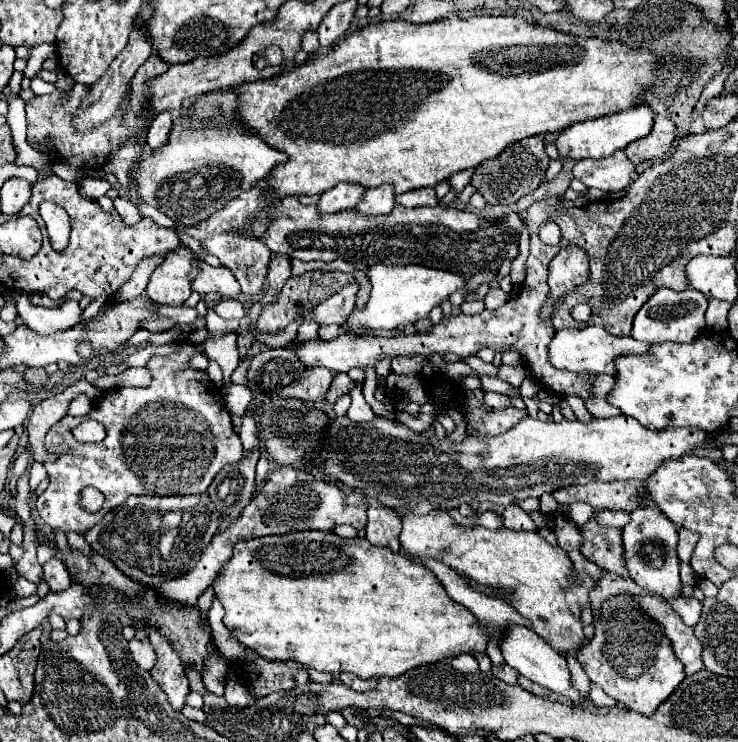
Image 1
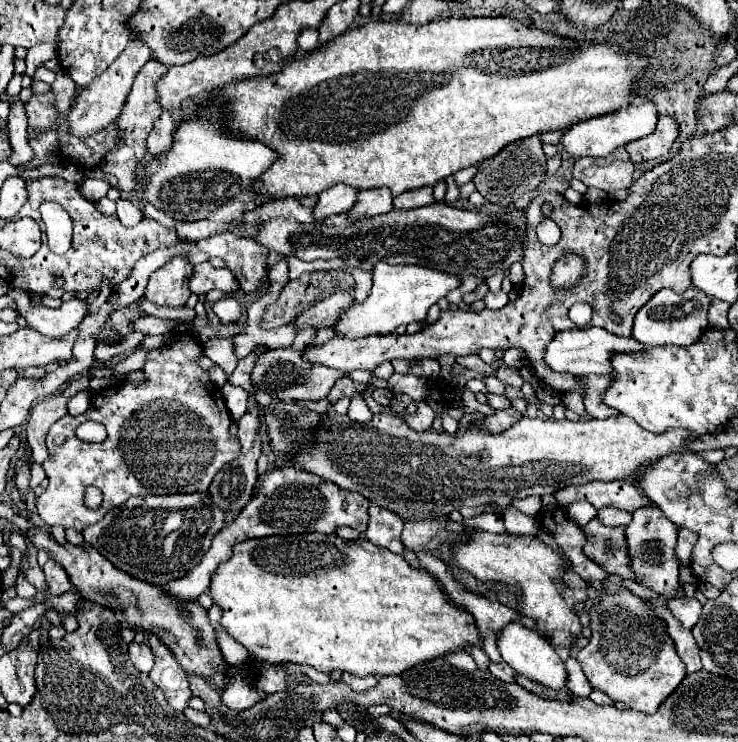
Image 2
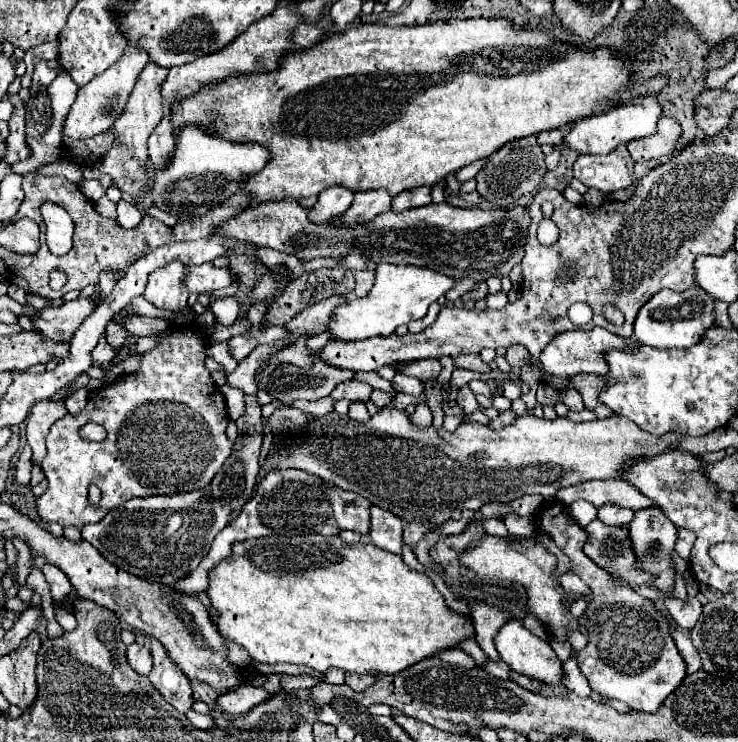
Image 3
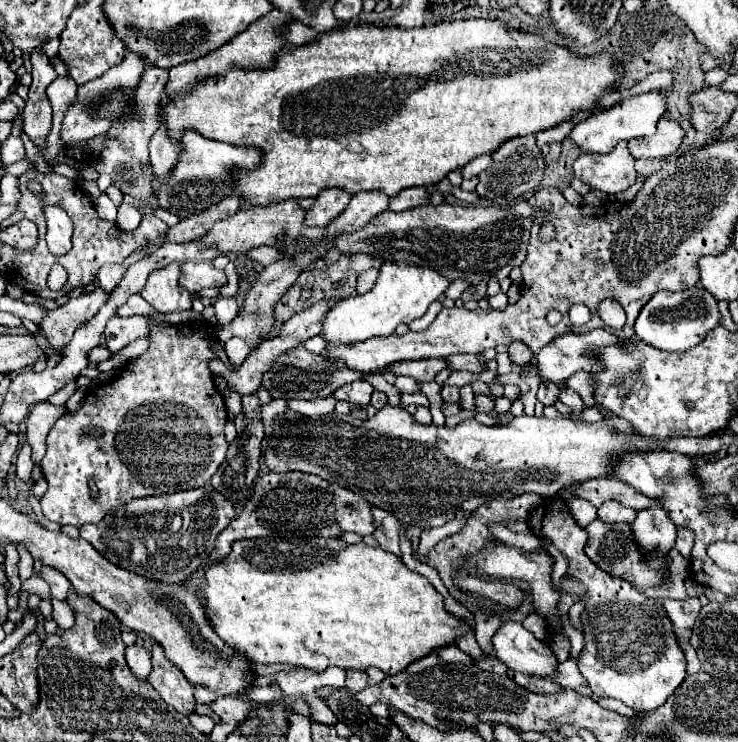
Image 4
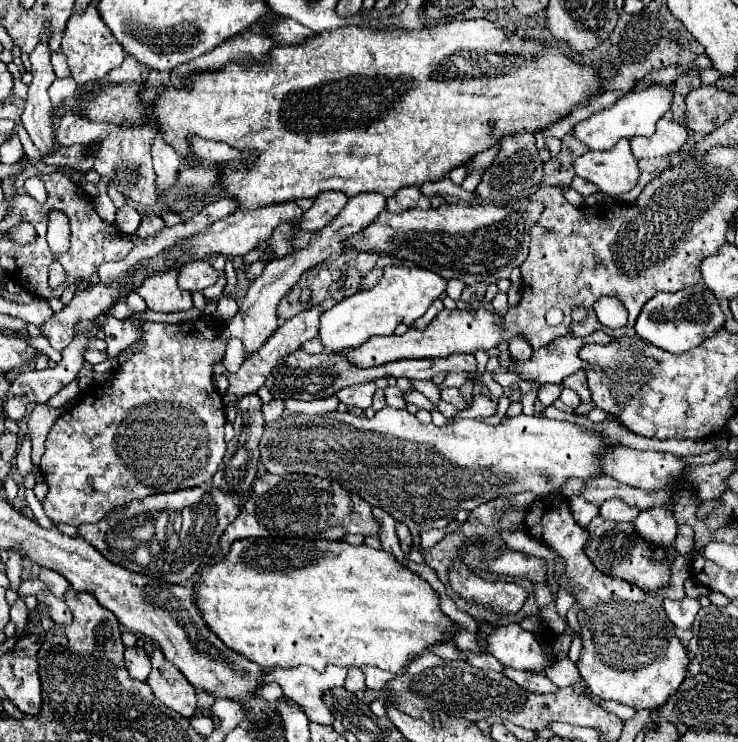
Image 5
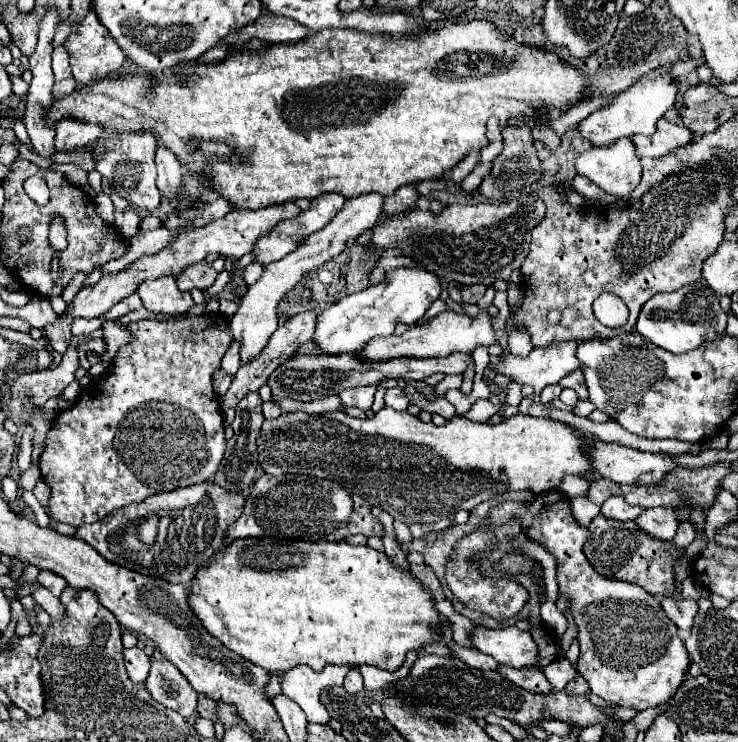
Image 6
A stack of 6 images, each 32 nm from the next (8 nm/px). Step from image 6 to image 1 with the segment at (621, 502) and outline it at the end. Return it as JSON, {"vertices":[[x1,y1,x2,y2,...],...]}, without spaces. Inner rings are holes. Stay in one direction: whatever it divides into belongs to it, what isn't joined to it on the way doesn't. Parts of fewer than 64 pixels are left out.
{"vertices":[[600,510,596,514,596,520,604,526,618,526,618,528,624,528,628,522,630,522,630,514,628,512,622,512,622,510]]}

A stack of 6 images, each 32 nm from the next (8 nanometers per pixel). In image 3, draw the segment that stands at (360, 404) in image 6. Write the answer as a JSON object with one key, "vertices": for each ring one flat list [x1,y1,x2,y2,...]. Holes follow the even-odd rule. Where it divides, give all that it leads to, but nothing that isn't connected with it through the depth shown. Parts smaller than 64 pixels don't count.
{"vertices":[[350,380,344,384,338,384,336,390,332,392,334,400,350,400,350,402,368,402,372,394,372,388,366,382,358,382,358,380]]}

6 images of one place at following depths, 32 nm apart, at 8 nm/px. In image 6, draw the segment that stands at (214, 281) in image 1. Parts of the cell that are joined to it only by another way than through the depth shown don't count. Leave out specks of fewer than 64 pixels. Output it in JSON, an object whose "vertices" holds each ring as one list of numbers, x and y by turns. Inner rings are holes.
{"vertices":[[200,262,200,264,192,264,188,266,176,278,176,286,180,290,192,290,192,288,198,288,198,290,204,290,204,288,210,288,216,280,218,272,214,268,210,268,210,264,206,262]]}

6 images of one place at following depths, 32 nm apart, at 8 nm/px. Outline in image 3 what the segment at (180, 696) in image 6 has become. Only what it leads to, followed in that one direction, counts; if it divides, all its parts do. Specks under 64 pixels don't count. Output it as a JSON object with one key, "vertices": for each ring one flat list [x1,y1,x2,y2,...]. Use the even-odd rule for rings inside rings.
{"vertices":[[152,640,150,652,154,658,154,668,148,674,148,680,164,696,164,700,168,704,172,704,178,712,186,714,194,702,190,680,184,676,184,672,180,672,180,668,176,664,172,664,170,656,164,652,164,648,158,640]]}

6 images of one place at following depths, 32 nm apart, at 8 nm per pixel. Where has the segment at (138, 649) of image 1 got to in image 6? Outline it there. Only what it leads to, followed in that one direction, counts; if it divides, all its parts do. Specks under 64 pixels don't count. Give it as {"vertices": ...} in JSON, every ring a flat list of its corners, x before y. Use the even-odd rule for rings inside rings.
{"vertices":[[130,648,124,650,124,664,126,664,126,672,128,676,142,684,148,678,150,672,150,658,146,656,146,652,142,648]]}

